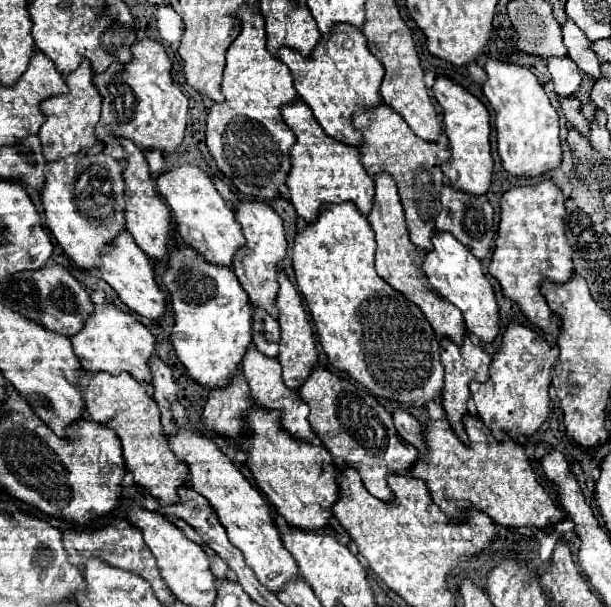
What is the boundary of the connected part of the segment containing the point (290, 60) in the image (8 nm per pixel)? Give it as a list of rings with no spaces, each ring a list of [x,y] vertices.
[[[352,25],[336,27],[336,31],[332,31],[332,37],[328,41],[320,39],[320,43],[314,49],[316,51],[312,51],[310,57],[302,57],[302,55],[298,55],[298,51],[282,47],[280,59],[292,71],[296,91],[298,91],[300,99],[312,109],[320,127],[330,137],[334,137],[346,145],[360,147],[362,135],[360,135],[360,131],[354,129],[352,115],[360,109],[372,109],[372,107],[378,107],[384,103],[382,95],[380,95],[384,67],[366,47],[364,33]]]

